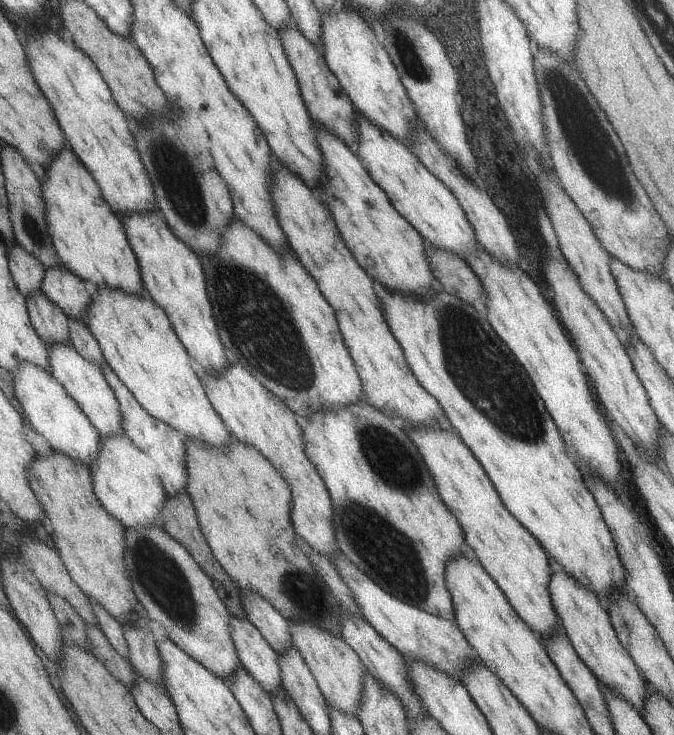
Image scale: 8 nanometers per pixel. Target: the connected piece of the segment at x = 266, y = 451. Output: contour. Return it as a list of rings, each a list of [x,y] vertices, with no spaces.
[[[234,360],[223,374],[202,376],[200,382],[226,430],[236,440],[261,452],[288,483],[292,495],[290,518],[298,536],[302,536],[317,553],[334,559],[340,550],[332,524],[331,498],[322,477],[304,452],[298,416]]]

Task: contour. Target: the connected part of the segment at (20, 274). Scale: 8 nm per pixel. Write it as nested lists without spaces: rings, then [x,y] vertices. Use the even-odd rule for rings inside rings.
[[[18,243],[7,245],[9,271],[18,287],[18,290],[27,298],[28,295],[40,291],[42,277],[44,276],[43,264],[35,256]]]

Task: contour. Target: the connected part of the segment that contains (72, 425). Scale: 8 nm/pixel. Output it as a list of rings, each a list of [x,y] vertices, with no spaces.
[[[29,362],[20,363],[12,377],[15,399],[20,402],[31,427],[48,440],[52,449],[91,466],[99,453],[100,433],[64,387],[47,370]]]

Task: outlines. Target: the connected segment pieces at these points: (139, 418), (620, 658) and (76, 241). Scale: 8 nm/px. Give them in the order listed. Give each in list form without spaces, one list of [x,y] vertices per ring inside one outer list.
[[[108,363],[101,364],[101,371],[118,401],[124,434],[134,443],[134,446],[144,451],[153,460],[167,496],[171,497],[182,491],[185,492],[187,470],[185,469],[185,437],[183,434],[144,410],[144,407],[140,406]]]
[[[552,569],[548,590],[560,625],[565,630],[576,654],[593,672],[602,686],[610,687],[617,695],[625,698],[630,705],[641,712],[649,688],[629,652],[617,637],[608,611],[599,596],[588,587],[581,585],[565,570],[554,571]]]
[[[68,144],[57,152],[45,168],[41,196],[45,202],[47,231],[62,266],[84,282],[90,280],[98,287],[141,294],[141,274],[125,228],[104,200],[94,177]]]

